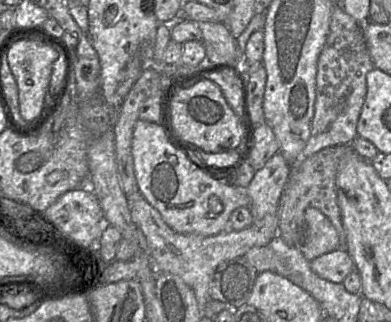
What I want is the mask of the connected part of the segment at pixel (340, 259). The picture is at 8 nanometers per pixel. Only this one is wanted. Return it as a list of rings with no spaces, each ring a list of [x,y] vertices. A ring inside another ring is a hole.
[[[339,247],[310,261],[310,267],[322,279],[342,283],[355,269],[355,264],[347,250]]]

